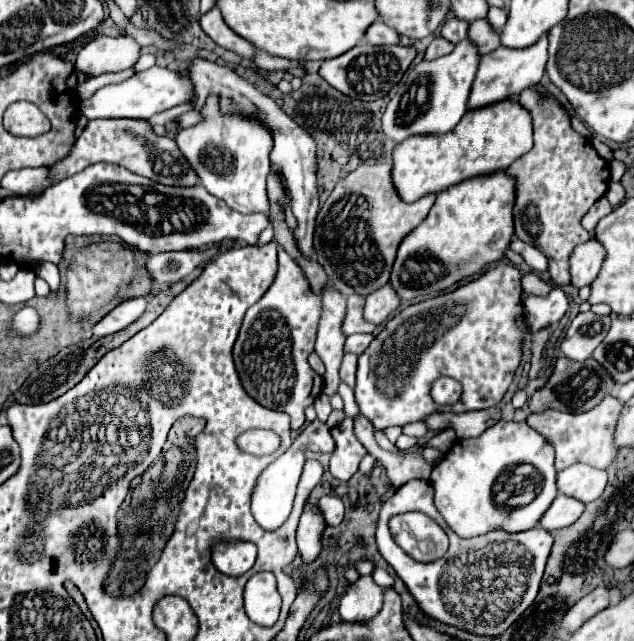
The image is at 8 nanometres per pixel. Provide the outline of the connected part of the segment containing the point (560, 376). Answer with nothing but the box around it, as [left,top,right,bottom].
[528,357,616,413]

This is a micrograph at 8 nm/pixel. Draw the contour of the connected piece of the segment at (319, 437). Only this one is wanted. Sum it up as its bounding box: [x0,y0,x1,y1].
[296,419,336,453]

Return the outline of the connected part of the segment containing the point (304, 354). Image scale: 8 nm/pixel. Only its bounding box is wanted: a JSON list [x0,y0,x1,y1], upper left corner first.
[234,247,323,429]

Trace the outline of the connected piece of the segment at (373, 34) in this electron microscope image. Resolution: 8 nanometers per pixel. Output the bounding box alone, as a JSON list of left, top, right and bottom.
[366,19,400,45]

